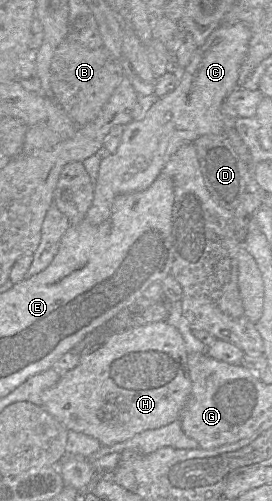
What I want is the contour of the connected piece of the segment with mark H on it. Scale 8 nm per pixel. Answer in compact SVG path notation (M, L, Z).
M154 322L135 328L130 328L125 331L110 333L108 336L104 336L104 338L104 342L98 343L90 349L85 349L80 355L79 364L72 370L62 375L54 386L46 389L42 393L41 406L49 414L61 422L69 431L75 431L91 436L97 439L101 446L112 446L116 443L124 442L138 433L146 430L160 428L179 419L182 410L190 396L192 383L187 365L187 357L189 352L178 329L166 322Z

